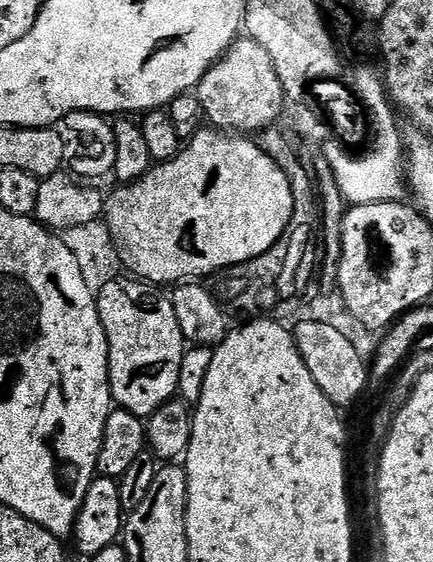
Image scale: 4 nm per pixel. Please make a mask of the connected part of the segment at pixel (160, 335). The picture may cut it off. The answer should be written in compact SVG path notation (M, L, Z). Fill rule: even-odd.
M117 277L99 288L96 308L108 338L108 380L112 386L112 397L117 408L141 417L155 413L164 403L171 403L177 394L182 373L182 361L186 340L175 316L173 300L166 294L159 295L151 283L135 277Z

